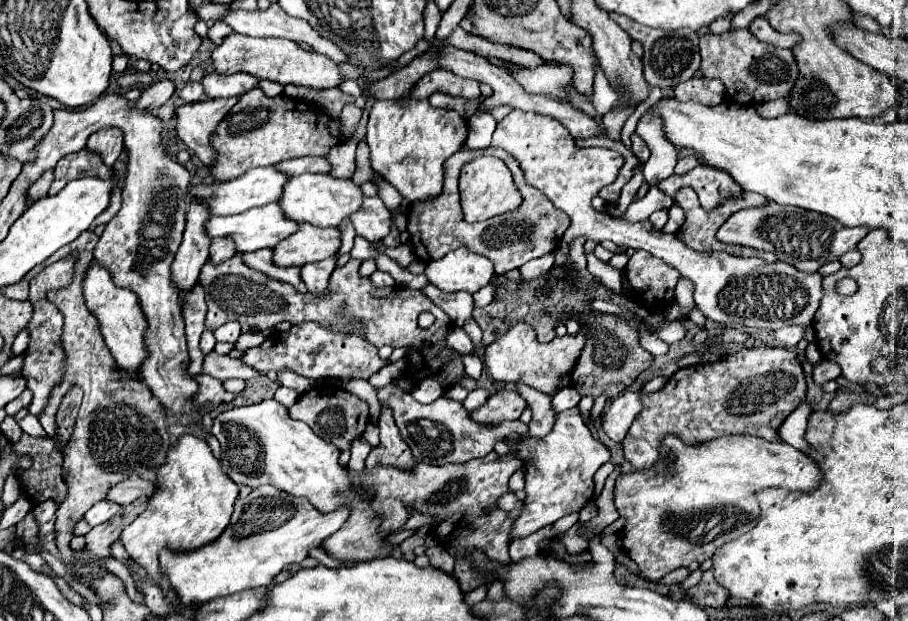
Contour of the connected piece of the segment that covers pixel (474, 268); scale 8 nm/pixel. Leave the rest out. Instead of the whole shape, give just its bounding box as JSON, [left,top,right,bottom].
[425,247,493,293]

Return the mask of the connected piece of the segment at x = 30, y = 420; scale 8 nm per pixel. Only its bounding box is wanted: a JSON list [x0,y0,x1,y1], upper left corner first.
[17,417,45,437]

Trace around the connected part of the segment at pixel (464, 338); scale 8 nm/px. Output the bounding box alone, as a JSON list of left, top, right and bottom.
[447,327,473,355]

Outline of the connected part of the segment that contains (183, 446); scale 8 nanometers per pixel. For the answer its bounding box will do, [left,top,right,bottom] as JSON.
[121,435,239,579]

